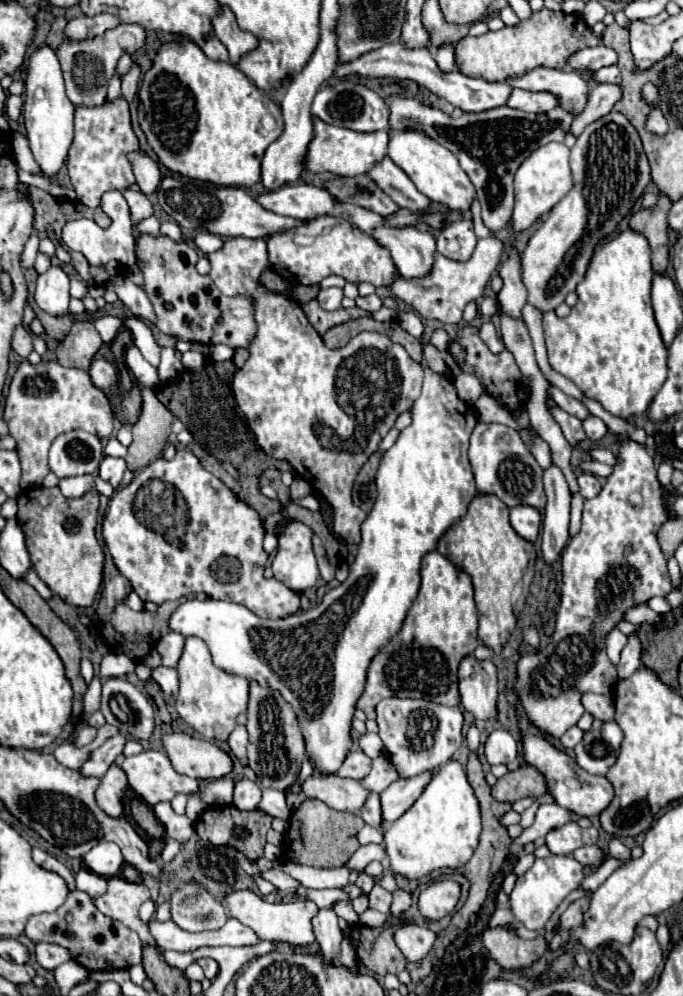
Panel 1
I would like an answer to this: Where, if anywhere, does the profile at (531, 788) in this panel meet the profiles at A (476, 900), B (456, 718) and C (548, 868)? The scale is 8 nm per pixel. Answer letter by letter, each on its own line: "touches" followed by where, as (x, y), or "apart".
A: touches (496, 799)
B: apart
C: apart

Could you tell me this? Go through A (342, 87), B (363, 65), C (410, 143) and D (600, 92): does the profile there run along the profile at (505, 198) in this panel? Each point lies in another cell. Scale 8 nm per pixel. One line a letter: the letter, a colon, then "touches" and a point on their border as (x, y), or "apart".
A: touches (389, 112)
B: touches (483, 110)
C: touches (446, 148)
D: touches (570, 125)

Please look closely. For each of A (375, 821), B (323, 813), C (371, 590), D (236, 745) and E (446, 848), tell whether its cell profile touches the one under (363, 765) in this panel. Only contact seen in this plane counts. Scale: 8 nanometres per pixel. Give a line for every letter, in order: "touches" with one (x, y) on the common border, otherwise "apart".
A: apart
B: apart
C: touches (342, 763)
D: apart
E: apart

